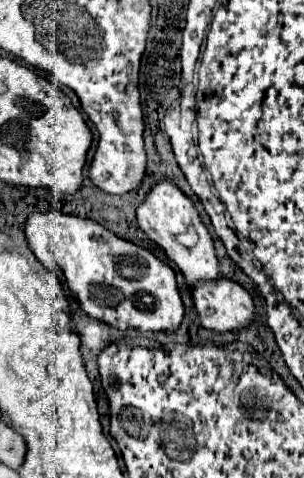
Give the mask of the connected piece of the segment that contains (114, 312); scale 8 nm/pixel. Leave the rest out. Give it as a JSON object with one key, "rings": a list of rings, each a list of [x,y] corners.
{"rings":[[[63,211],[55,213],[31,213],[25,221],[25,237],[29,249],[43,263],[45,269],[57,265],[65,277],[65,283],[71,295],[81,303],[83,311],[107,325],[113,325],[121,331],[139,329],[139,331],[169,331],[177,329],[183,319],[183,303],[179,297],[175,271],[161,259],[157,259],[149,249],[139,247],[127,239],[117,237],[101,223],[93,219],[83,219],[77,215],[67,215]]]}

